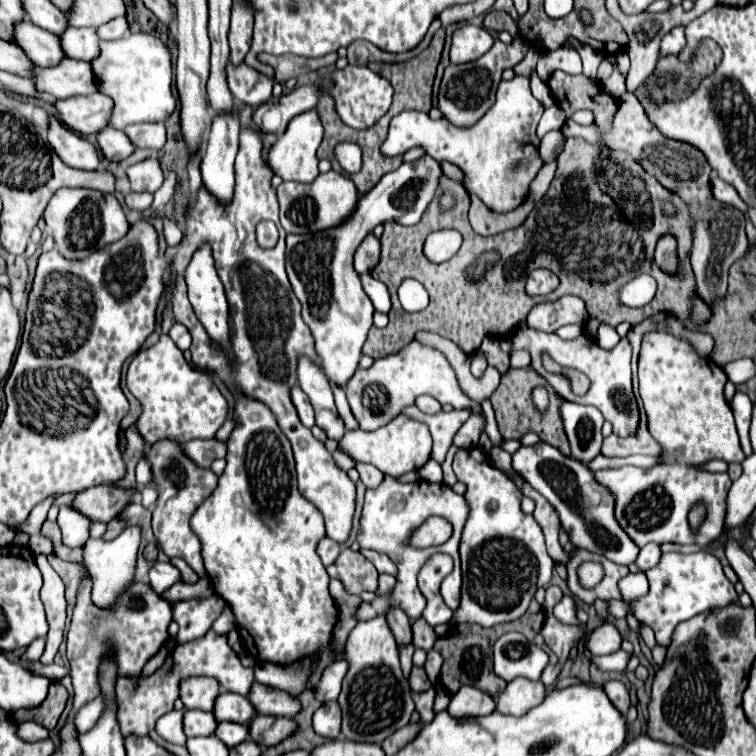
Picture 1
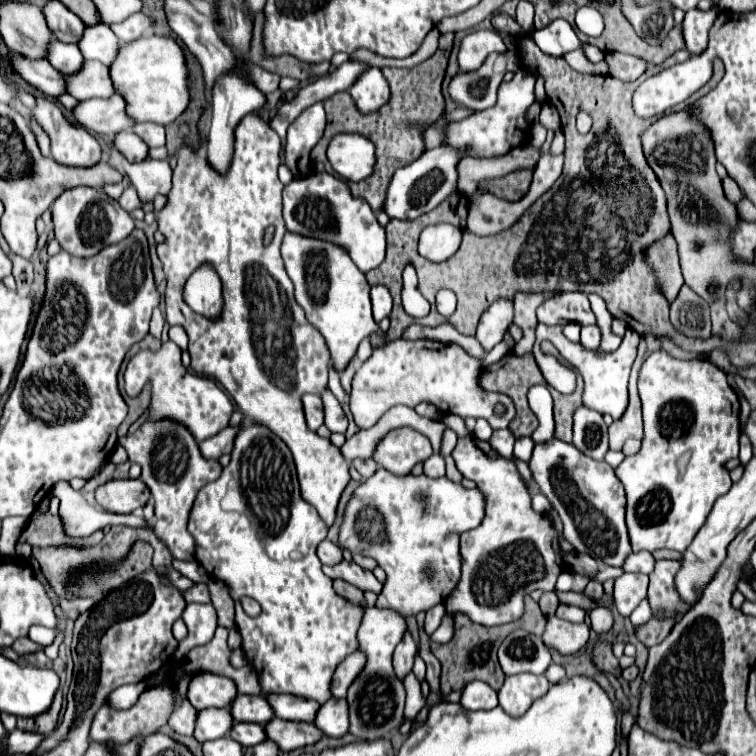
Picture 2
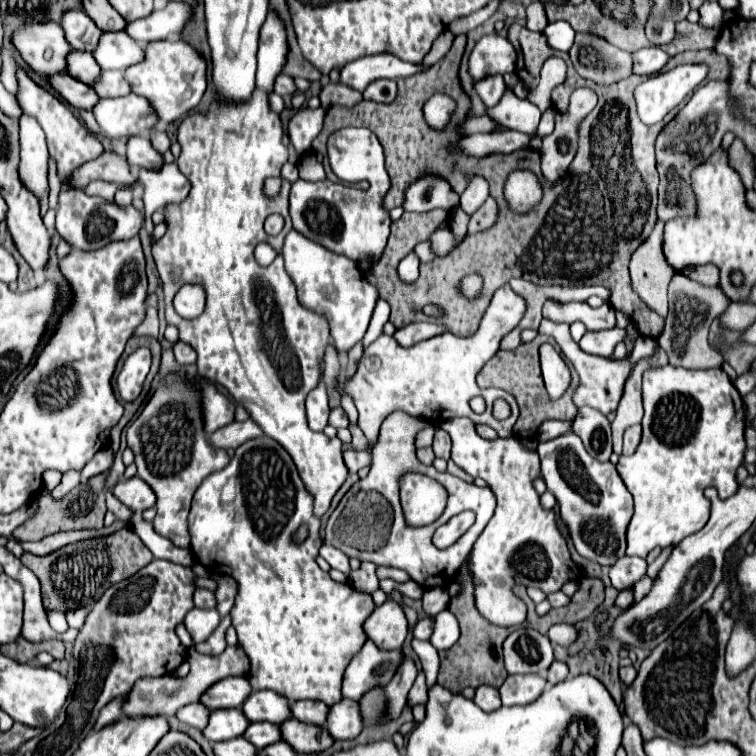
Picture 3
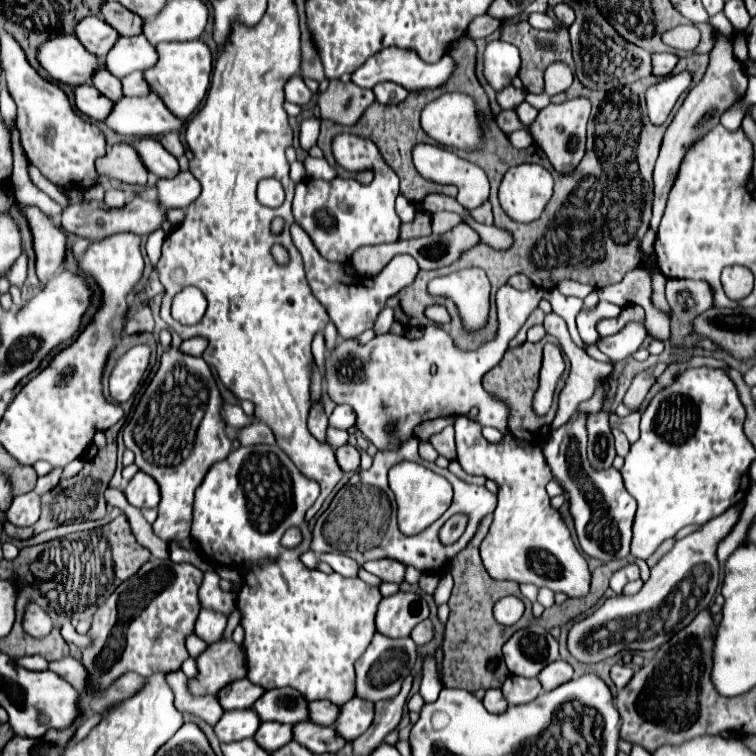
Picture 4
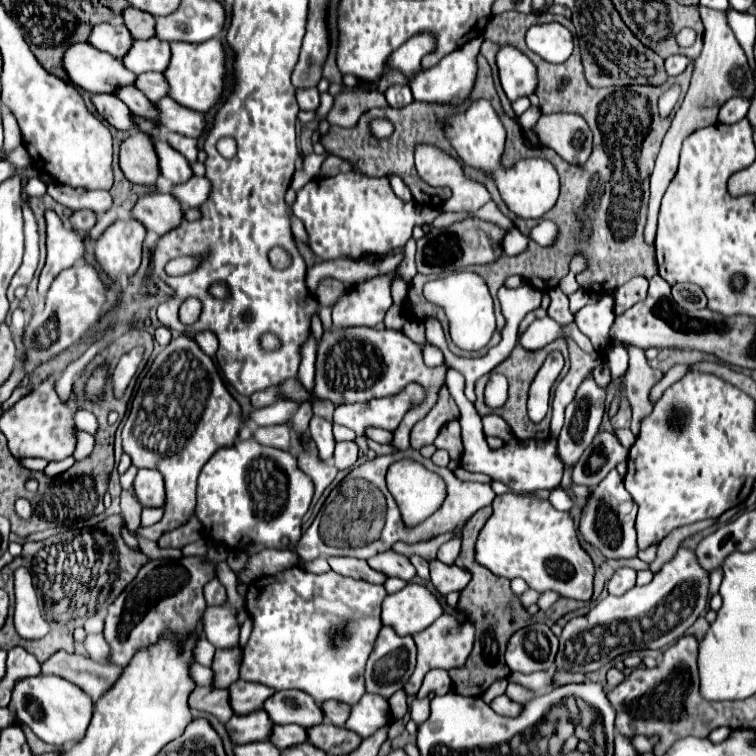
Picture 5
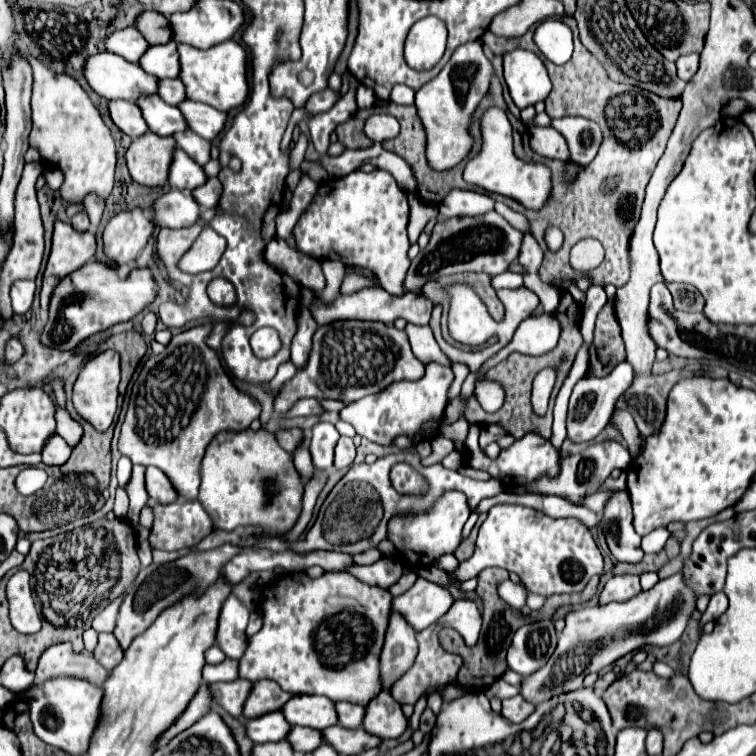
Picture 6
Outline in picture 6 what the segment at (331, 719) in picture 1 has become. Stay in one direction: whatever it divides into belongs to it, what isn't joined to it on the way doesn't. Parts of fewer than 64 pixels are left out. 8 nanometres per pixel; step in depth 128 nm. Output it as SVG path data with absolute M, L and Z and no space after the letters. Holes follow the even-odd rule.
M384 690L372 704L366 706L364 730L380 738L400 738L408 728L408 718L402 712L402 706L392 700L390 692Z

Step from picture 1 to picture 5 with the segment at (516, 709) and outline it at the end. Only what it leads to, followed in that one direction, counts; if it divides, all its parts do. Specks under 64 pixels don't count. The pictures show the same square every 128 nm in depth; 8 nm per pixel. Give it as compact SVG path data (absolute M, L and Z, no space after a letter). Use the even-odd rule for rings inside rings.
M508 684L508 688L506 688L506 696L510 698L510 700L514 700L514 702L520 702L520 704L526 704L534 694L532 694L532 690L528 690L528 688L524 688L524 686L518 686L518 684Z

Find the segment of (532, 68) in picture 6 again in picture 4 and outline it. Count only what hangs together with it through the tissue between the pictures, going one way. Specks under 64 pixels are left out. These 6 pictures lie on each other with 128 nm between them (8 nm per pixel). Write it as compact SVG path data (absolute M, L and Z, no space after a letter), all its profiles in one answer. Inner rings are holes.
M494 40L486 46L484 76L496 92L510 86L512 78L516 78L518 72L520 72L520 54L516 46L502 40Z

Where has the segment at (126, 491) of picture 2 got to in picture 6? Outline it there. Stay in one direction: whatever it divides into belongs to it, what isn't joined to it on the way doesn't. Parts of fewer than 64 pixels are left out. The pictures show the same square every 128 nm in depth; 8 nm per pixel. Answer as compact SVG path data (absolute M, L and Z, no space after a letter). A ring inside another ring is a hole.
M156 466L146 468L146 490L150 498L158 504L172 504L178 498L178 492L168 480L168 476Z

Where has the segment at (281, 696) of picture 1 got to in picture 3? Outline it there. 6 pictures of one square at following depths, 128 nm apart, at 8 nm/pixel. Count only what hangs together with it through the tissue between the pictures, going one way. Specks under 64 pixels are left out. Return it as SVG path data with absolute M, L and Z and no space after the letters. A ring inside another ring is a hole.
M300 700L300 702L292 704L292 718L324 726L326 718L328 718L328 710L330 710L330 706L326 706L320 700Z

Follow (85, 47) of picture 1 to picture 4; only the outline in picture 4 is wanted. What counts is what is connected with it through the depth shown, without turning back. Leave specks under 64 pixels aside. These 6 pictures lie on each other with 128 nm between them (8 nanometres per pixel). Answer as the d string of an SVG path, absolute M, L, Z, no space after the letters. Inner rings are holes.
M130 36L118 40L116 48L112 48L104 60L108 72L124 78L136 70L152 68L158 62L158 50L144 36Z

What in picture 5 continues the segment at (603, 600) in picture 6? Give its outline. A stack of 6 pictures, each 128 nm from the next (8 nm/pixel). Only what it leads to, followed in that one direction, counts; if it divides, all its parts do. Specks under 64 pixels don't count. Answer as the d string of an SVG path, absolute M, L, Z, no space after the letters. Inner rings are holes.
M620 568L612 576L612 580L608 582L608 594L622 596L630 588L634 588L634 586L636 586L636 570L632 570L632 568Z

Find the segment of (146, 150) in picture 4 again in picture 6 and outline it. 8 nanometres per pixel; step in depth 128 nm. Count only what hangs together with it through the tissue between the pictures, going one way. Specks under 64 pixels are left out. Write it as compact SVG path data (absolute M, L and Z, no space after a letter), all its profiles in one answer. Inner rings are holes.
M176 148L176 158L172 158L172 172L170 172L168 184L178 190L192 192L198 186L206 184L206 180L208 176L204 168L196 164L186 152L182 152L182 148Z

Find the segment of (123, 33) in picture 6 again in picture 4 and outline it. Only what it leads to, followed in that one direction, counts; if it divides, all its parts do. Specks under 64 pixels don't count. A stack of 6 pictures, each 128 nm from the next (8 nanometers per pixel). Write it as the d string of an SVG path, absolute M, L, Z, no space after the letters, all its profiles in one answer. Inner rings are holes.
M88 16L76 26L76 36L88 48L88 52L96 56L106 56L114 44L120 40L120 34L102 18Z

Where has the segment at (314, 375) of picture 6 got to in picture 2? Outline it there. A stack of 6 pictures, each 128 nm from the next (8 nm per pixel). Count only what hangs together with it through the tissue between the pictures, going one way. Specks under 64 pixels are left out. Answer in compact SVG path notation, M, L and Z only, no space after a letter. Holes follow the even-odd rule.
M498 298L490 304L478 323L475 338L486 352L490 352L498 342L502 342L504 332L512 324L514 302L508 298ZM392 340L384 342L382 346L372 350L372 356L356 370L356 376L352 380L352 392L350 392L350 410L354 416L354 422L358 428L366 430L372 428L384 412L388 412L396 404L406 404L410 408L416 408L420 402L430 402L438 408L440 414L458 414L462 418L486 418L494 430L508 428L508 424L516 416L516 408L510 396L500 394L500 392L488 392L478 386L478 374L482 370L482 360L470 356L460 344L442 344L442 342L432 342L432 340ZM502 402L506 404L506 416L496 416L494 406Z

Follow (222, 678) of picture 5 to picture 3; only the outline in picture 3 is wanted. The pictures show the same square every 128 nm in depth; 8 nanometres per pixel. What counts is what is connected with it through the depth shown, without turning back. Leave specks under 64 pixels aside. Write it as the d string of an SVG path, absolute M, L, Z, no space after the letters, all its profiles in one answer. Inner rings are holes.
M226 646L222 654L208 656L194 650L194 664L190 668L190 674L186 678L176 678L172 674L160 676L160 678L140 678L134 682L128 698L122 704L124 716L146 716L146 714L158 714L158 716L174 716L178 708L198 702L200 696L214 686L216 682L228 678L228 676L248 676L248 656L240 646Z

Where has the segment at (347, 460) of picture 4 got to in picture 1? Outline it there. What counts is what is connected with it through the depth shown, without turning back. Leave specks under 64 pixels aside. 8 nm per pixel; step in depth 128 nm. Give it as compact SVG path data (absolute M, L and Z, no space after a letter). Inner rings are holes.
M356 464L356 470L360 472L360 480L366 484L366 488L376 488L382 480L384 474L380 474L380 470L372 464Z

